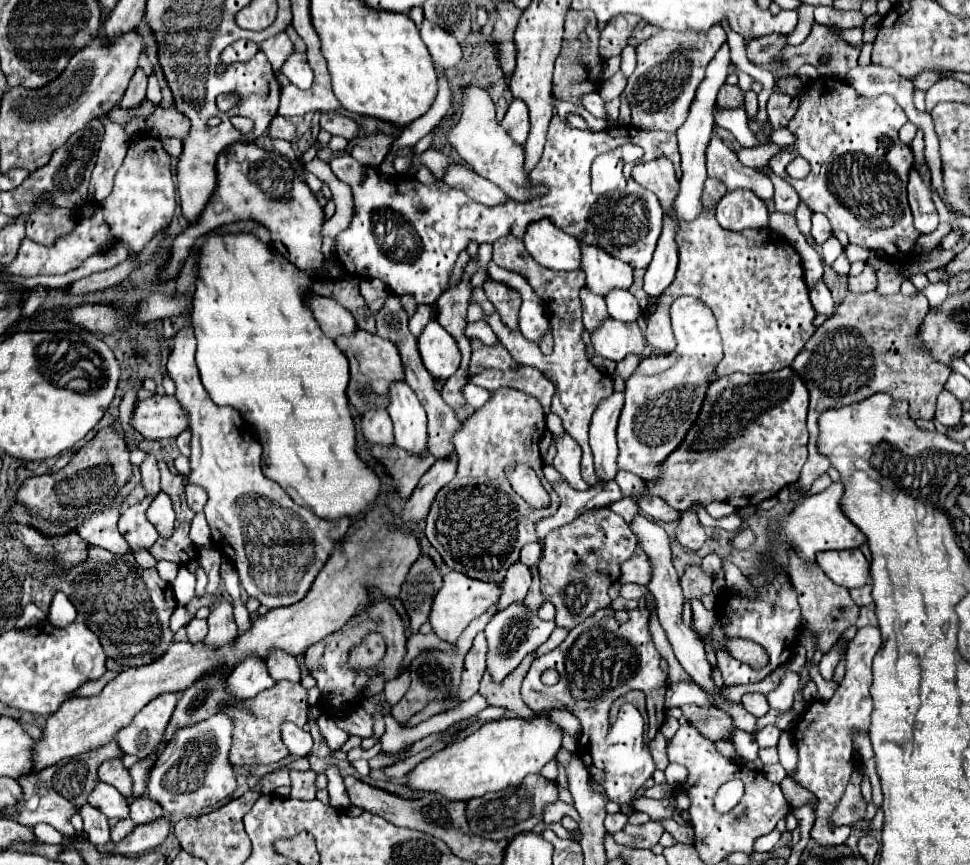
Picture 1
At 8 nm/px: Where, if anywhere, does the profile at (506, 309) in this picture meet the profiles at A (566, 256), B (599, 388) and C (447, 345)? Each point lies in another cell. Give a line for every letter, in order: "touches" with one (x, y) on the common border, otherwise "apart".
A: apart
B: touches (503, 322)
C: apart

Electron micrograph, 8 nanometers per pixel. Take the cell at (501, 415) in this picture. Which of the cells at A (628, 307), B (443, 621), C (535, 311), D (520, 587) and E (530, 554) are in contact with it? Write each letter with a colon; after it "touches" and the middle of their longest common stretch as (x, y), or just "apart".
A: apart
B: touches (474, 577)
C: apart
D: touches (507, 569)
E: touches (525, 545)

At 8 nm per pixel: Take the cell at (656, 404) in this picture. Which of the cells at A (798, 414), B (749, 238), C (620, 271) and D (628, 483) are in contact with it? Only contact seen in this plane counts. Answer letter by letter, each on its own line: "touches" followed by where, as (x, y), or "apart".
A: touches (682, 438)
B: touches (713, 316)
C: apart
D: touches (631, 473)

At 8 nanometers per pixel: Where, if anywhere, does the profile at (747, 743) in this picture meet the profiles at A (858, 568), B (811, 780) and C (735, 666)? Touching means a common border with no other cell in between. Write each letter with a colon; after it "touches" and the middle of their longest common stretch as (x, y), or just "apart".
A: apart
B: apart
C: apart

